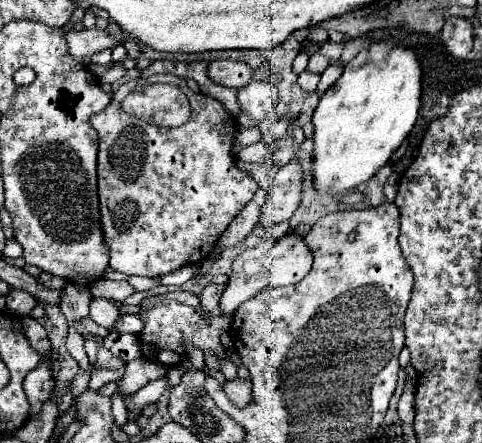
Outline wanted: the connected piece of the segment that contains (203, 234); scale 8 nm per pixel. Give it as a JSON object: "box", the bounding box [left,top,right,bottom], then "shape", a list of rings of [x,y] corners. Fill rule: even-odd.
{"box":[90,73,258,277],"shape":[[[170,73],[152,75],[148,79],[138,77],[120,85],[120,89],[114,93],[112,103],[98,115],[90,117],[90,125],[100,137],[98,195],[104,241],[110,249],[110,267],[124,275],[162,277],[184,265],[208,259],[220,235],[258,191],[258,183],[238,169],[232,153],[232,143],[238,133],[238,121],[222,107],[220,101],[204,93],[194,93],[192,89],[188,89],[184,79]],[[144,83],[172,83],[180,87],[188,95],[192,107],[188,123],[176,129],[162,129],[124,113],[120,109],[122,99],[130,93],[134,85]]]}

